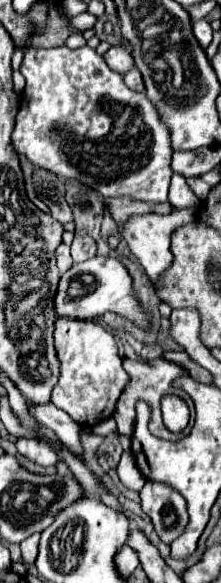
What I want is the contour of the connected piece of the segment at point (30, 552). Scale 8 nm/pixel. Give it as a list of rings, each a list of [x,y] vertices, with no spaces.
[[[34,533],[34,537],[26,537],[24,543],[20,543],[22,549],[22,559],[26,563],[34,563],[38,555],[38,544],[40,540],[40,533]]]

